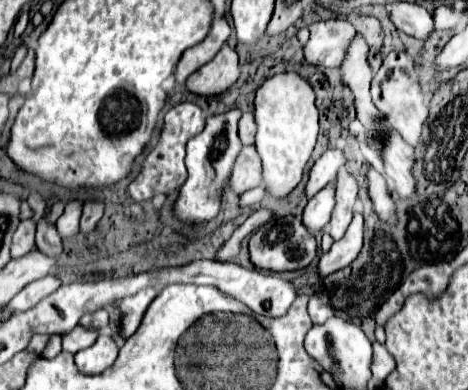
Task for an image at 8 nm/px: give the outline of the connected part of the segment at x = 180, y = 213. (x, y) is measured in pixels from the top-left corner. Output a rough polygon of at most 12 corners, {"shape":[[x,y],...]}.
{"shape":[[239,110],[207,118],[187,142],[175,204],[187,224],[219,214],[241,150]]}

